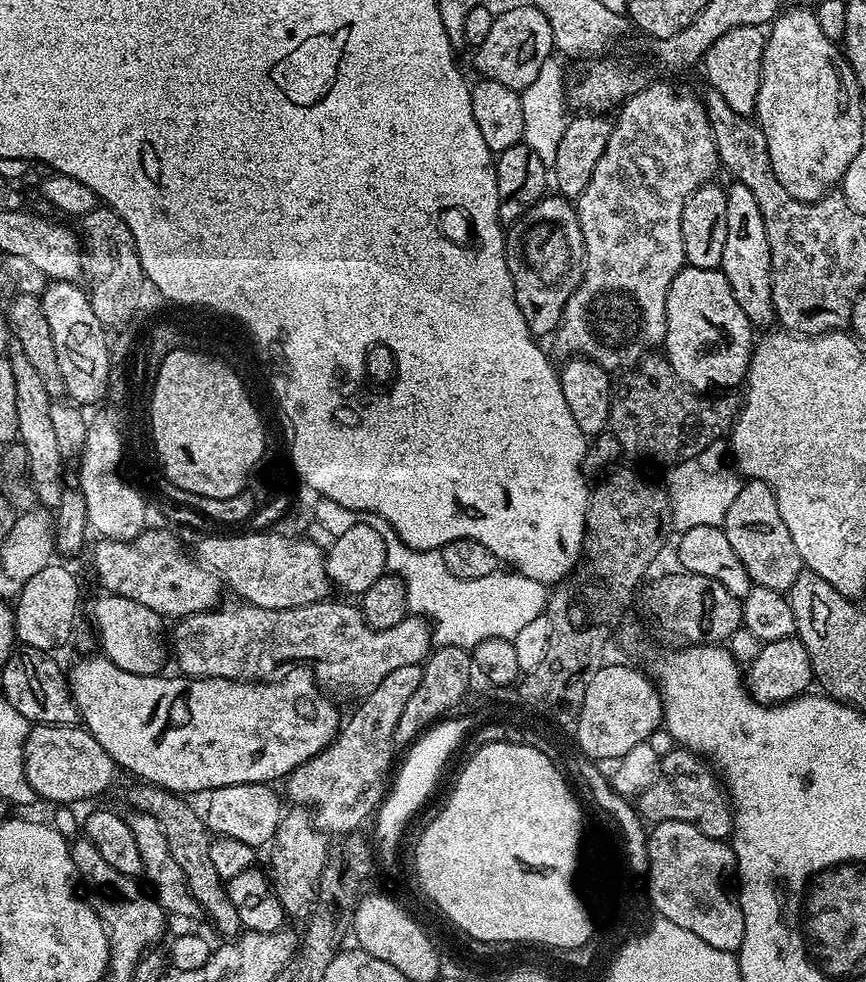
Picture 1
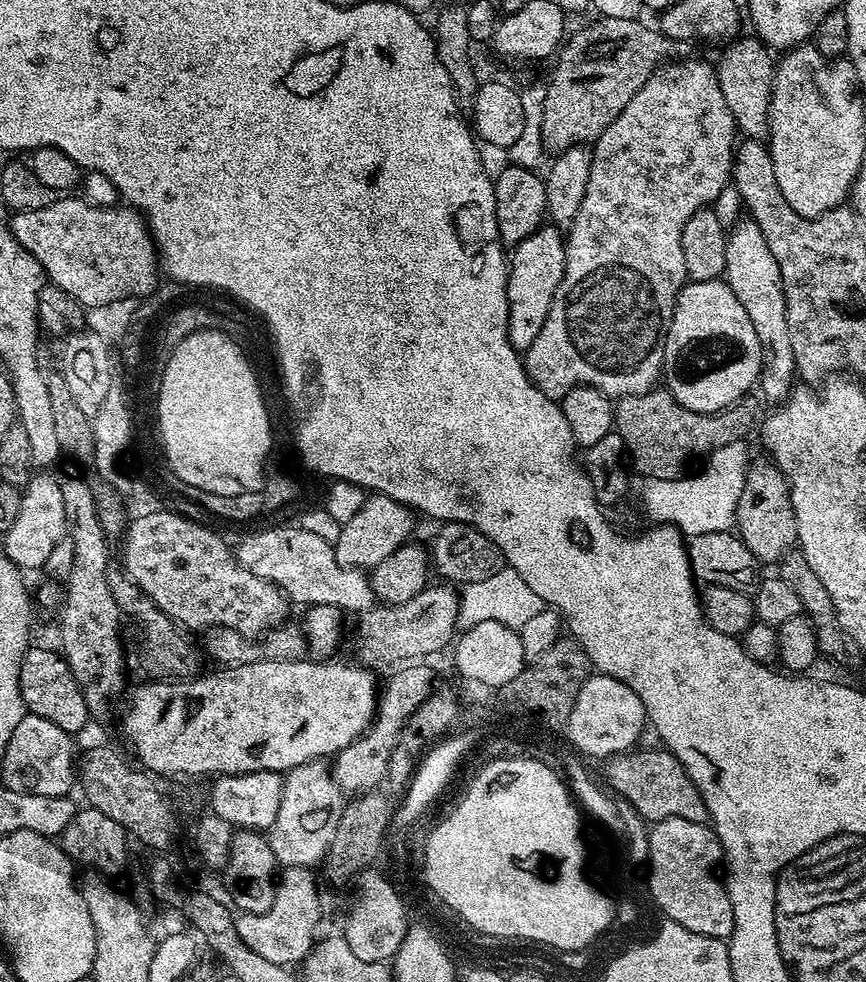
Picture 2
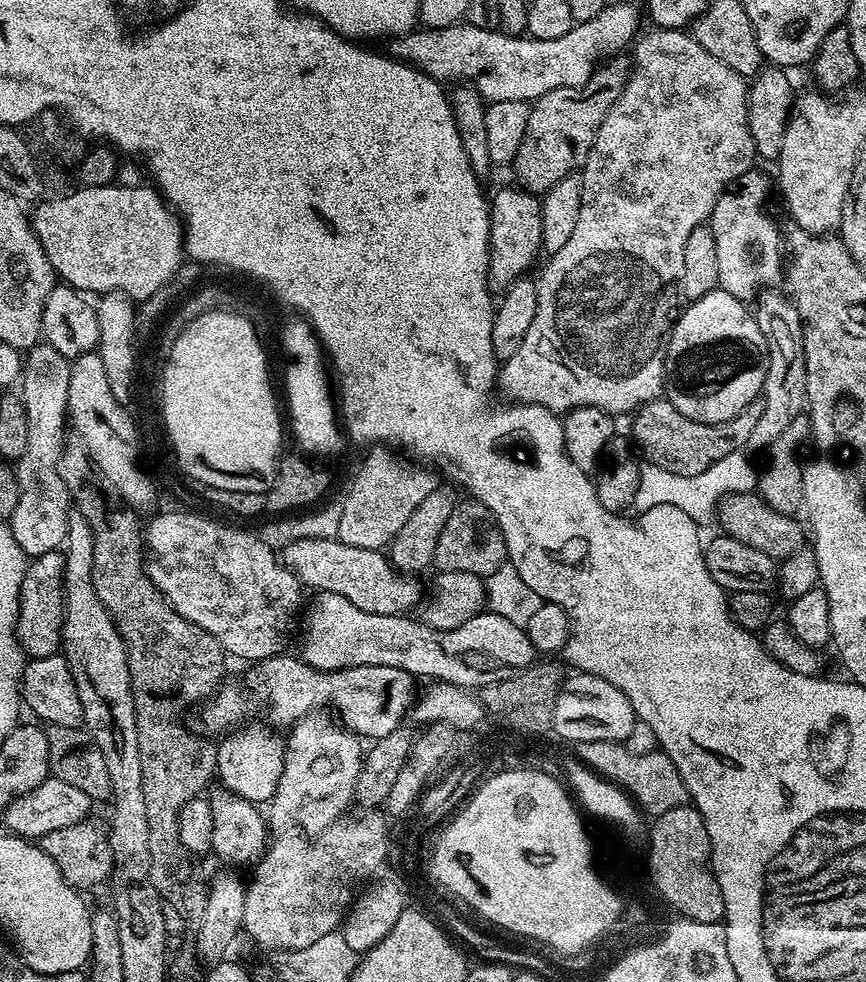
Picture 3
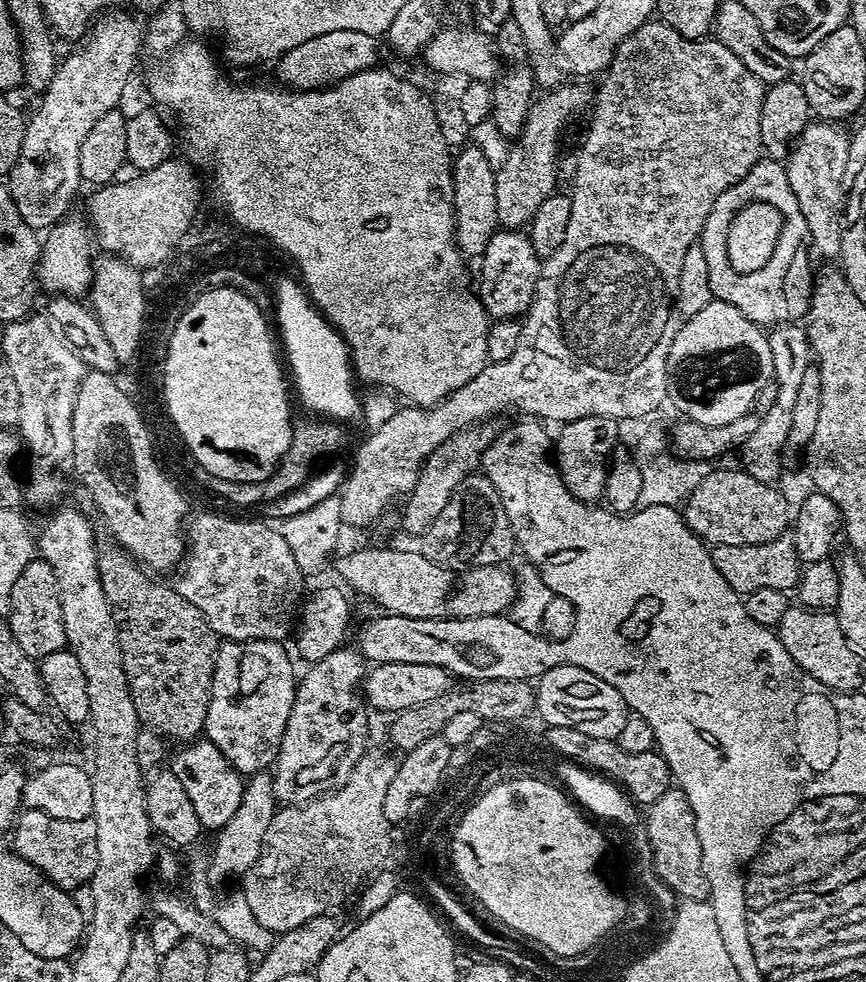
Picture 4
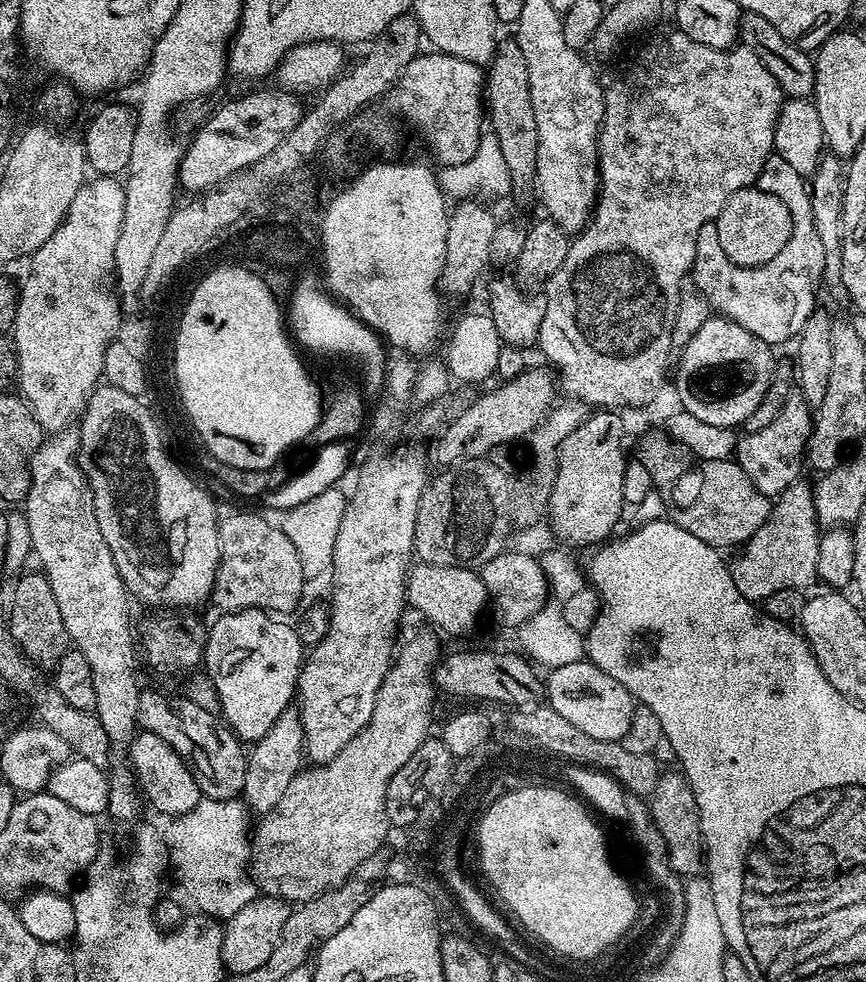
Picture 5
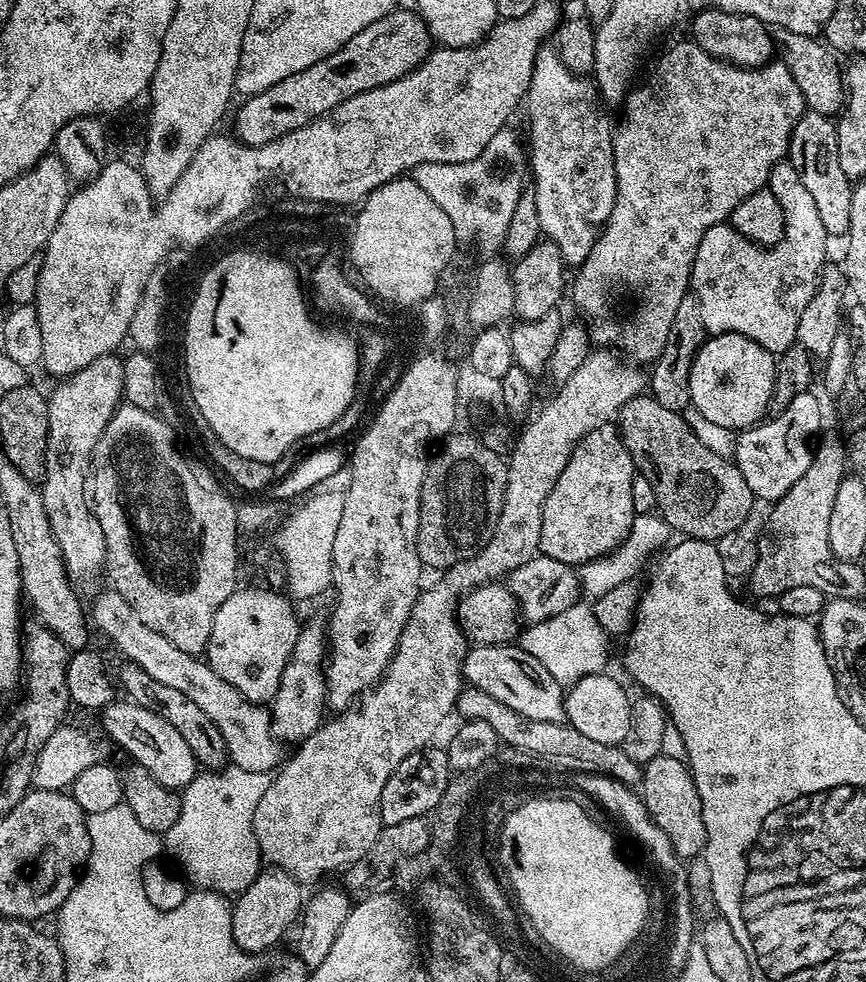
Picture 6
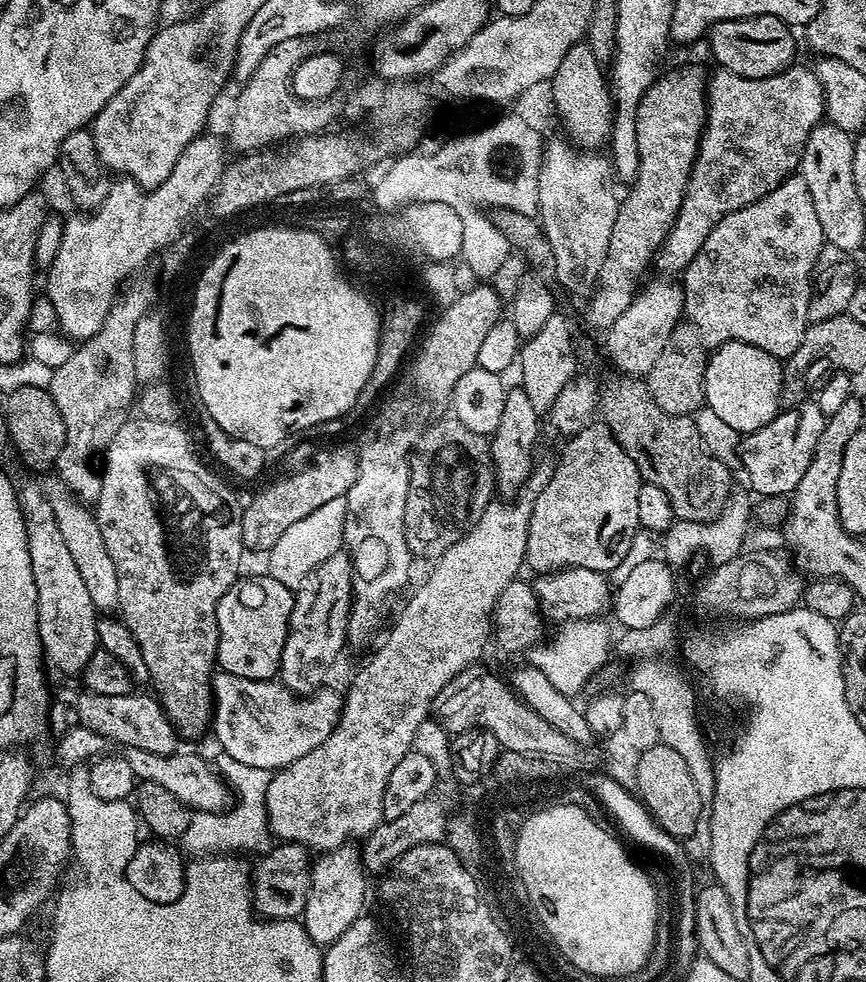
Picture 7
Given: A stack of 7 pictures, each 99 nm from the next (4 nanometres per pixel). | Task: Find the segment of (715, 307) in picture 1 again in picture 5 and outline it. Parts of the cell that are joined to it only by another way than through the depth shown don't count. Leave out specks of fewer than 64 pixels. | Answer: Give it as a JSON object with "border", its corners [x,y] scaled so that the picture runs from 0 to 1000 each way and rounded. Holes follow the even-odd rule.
{"border":[[[821,321],[815,329],[792,348],[790,354],[784,355],[785,368],[779,368],[778,381],[781,377],[781,403],[785,406],[784,414],[808,426],[811,430],[820,431],[831,436],[849,437],[858,434],[875,418],[875,409],[885,401],[885,397],[891,388],[891,377],[894,374],[893,355],[880,344],[871,344],[866,336],[857,336],[852,328],[839,326],[837,322]]]}

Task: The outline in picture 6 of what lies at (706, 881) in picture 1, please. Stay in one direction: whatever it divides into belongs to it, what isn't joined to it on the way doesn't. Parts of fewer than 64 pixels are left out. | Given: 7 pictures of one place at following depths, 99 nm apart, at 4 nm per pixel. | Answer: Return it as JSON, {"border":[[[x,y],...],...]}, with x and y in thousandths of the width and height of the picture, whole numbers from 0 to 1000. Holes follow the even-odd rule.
{"border":[[[766,769],[742,779],[737,810],[742,815],[751,833],[774,853],[777,866],[786,877],[794,878],[809,871],[815,862],[815,837],[811,837],[811,813],[801,800],[799,786],[793,777]]]}

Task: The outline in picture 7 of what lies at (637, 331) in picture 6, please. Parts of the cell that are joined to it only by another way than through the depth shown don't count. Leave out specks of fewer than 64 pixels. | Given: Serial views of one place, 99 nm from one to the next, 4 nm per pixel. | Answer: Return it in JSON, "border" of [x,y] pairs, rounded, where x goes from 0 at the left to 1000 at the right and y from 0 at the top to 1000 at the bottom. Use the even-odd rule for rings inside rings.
{"border":[[[916,67],[889,79],[857,79],[846,73],[827,71],[816,82],[815,101],[818,120],[813,124],[804,164],[797,173],[792,198],[788,202],[783,222],[755,266],[756,272],[762,272],[767,279],[789,278],[815,246],[820,234],[824,234],[838,218],[875,206],[894,195],[908,180],[916,178],[924,170],[924,159],[928,156],[935,132],[953,121],[952,93],[936,68]]]}

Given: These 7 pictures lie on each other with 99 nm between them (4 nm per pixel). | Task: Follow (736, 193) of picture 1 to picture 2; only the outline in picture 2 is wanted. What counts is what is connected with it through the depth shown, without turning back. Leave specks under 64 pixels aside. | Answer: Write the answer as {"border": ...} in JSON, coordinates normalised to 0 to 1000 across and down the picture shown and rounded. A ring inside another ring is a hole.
{"border":[[[856,222],[844,229],[838,246],[838,271],[835,284],[848,295],[848,303],[857,308],[857,316],[866,320],[866,329],[875,340],[875,348],[880,348],[880,365],[882,372],[875,388],[876,402],[900,412],[910,406],[916,398],[915,386],[920,386],[919,362],[912,348],[912,332],[908,328],[908,303],[903,295],[903,275],[898,275],[898,267],[894,259],[889,259],[889,251],[885,251],[885,242],[880,234],[866,222]]]}

